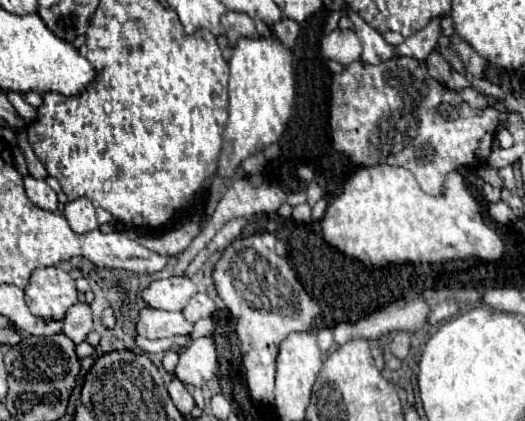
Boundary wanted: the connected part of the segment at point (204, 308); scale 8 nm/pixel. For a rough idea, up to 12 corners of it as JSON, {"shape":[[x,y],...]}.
{"shape":[[206,293],[190,299],[182,313],[188,321],[208,317],[216,309]]}

